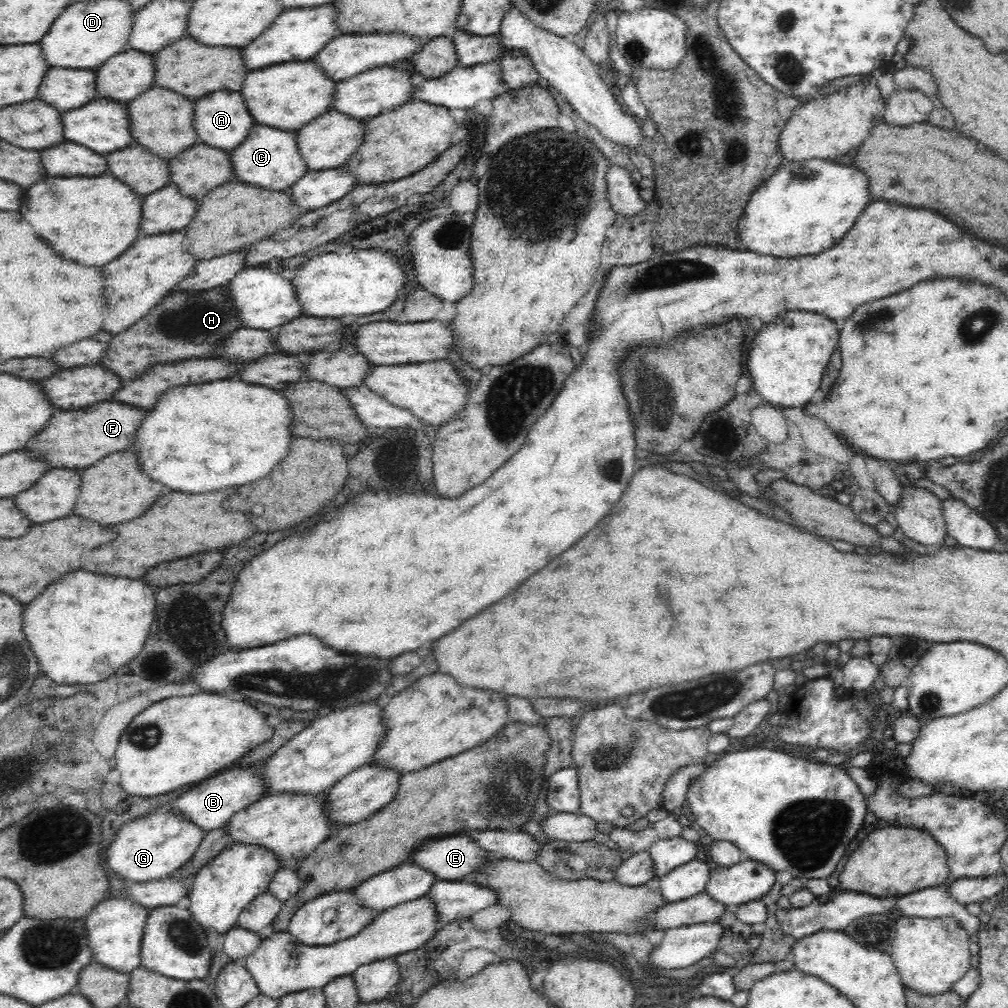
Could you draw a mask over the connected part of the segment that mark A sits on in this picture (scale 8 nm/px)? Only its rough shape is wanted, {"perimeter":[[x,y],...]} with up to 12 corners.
{"perimeter":[[240,92],[196,102],[199,142],[231,152],[256,122]]}

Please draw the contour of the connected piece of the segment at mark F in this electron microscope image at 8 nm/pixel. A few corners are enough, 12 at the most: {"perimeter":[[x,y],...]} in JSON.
{"perimeter":[[115,401],[56,412],[28,448],[84,470],[132,448],[148,410]]}

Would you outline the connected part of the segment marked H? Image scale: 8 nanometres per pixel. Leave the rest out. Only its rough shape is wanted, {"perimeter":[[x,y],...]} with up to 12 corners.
{"perimeter":[[227,284],[174,290],[114,335],[124,382],[216,358],[241,320]]}

